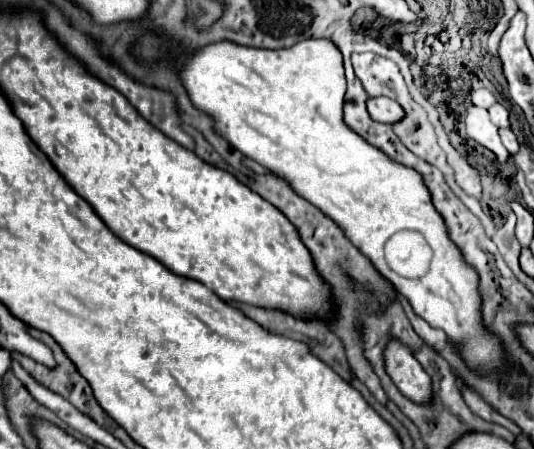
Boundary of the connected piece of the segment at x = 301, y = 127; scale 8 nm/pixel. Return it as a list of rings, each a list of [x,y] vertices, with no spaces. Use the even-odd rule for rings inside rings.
[[[307,39],[279,51],[253,49],[229,41],[219,41],[195,51],[181,69],[181,79],[193,105],[215,119],[215,131],[219,135],[223,135],[249,159],[265,165],[277,177],[285,179],[295,191],[299,191],[303,199],[319,207],[325,215],[331,215],[331,219],[345,231],[351,243],[355,243],[355,247],[359,247],[359,251],[371,259],[373,267],[387,281],[391,281],[403,297],[409,299],[413,311],[431,327],[443,329],[447,337],[459,345],[463,359],[467,359],[473,369],[479,367],[481,371],[501,371],[501,367],[505,367],[505,355],[499,339],[495,339],[495,335],[491,335],[481,323],[481,297],[477,291],[479,277],[473,267],[463,263],[461,251],[449,239],[447,227],[441,215],[435,211],[421,175],[387,159],[387,155],[383,155],[377,147],[369,145],[345,125],[343,55],[339,49],[335,49],[333,41]],[[403,229],[419,231],[433,251],[431,269],[419,279],[405,279],[391,271],[385,263],[383,247],[387,239]]]

